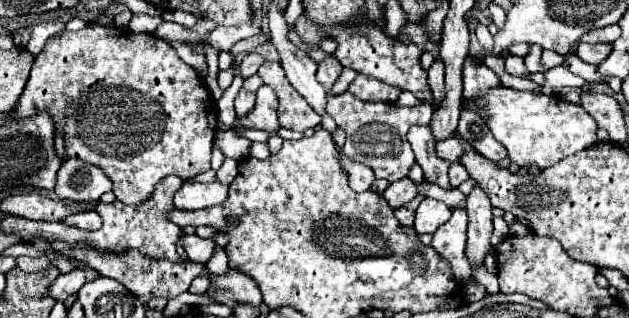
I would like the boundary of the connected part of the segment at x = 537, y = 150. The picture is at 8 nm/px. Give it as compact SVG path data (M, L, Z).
M493 87L485 95L463 101L465 109L475 111L489 125L491 133L505 145L509 159L529 171L533 165L545 169L563 157L575 155L597 143L597 123L581 107L559 99L559 95L535 95L527 91L513 91L507 87Z

